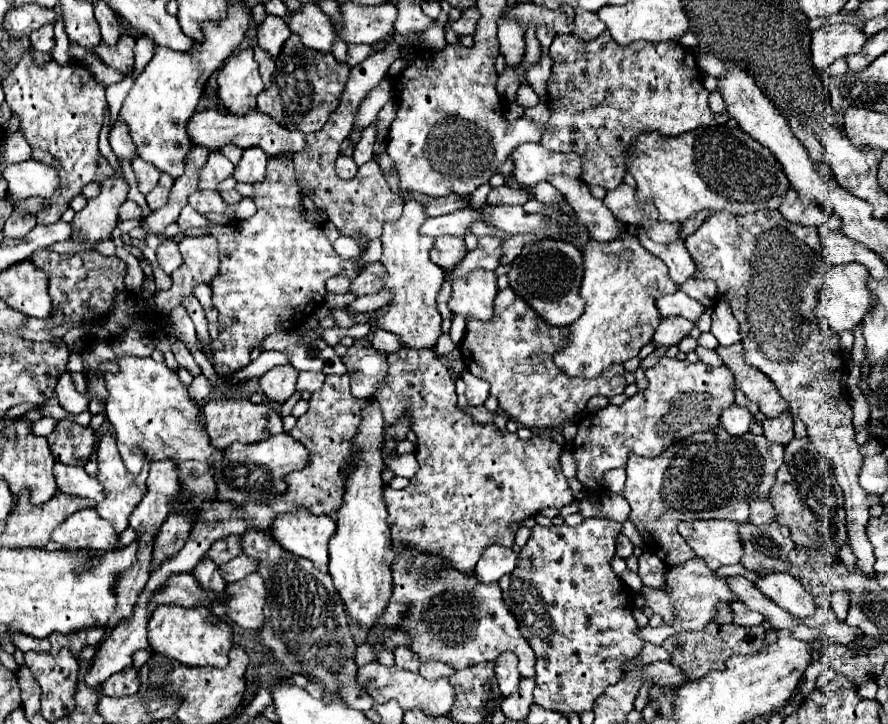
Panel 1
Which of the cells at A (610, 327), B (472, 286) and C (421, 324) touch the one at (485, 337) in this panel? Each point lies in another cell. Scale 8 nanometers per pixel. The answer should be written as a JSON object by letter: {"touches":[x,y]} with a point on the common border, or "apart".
{"A":{"touches":[576,376]},"B":{"touches":[493,311]},"C":"apart"}

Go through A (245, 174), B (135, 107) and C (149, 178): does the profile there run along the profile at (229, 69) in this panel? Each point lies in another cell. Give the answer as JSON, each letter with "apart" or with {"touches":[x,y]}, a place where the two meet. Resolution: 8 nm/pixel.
{"A":"apart","B":{"touches":[228,57]},"C":"apart"}

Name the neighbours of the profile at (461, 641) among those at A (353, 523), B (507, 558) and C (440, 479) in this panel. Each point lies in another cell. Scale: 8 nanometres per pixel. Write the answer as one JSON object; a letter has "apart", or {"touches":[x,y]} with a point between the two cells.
{"A":{"touches":[392,584]},"B":{"touches":[483,583]},"C":{"touches":[436,556]}}

